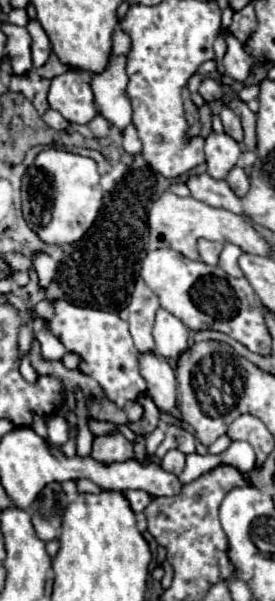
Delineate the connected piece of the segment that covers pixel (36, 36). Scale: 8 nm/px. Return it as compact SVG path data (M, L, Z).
M30 20L26 24L30 36L32 36L32 60L34 60L34 68L40 68L46 64L48 56L50 56L50 40L46 36L46 32L42 30L38 20Z

